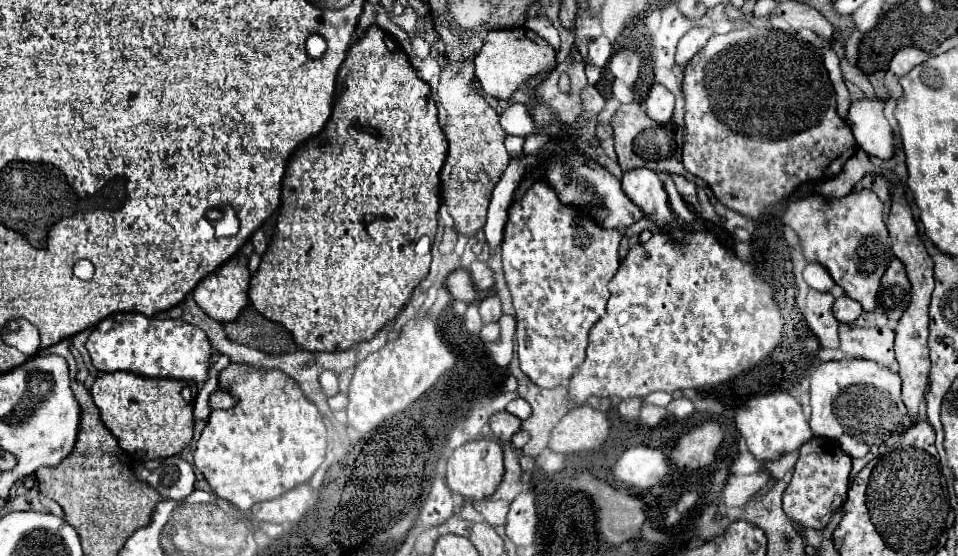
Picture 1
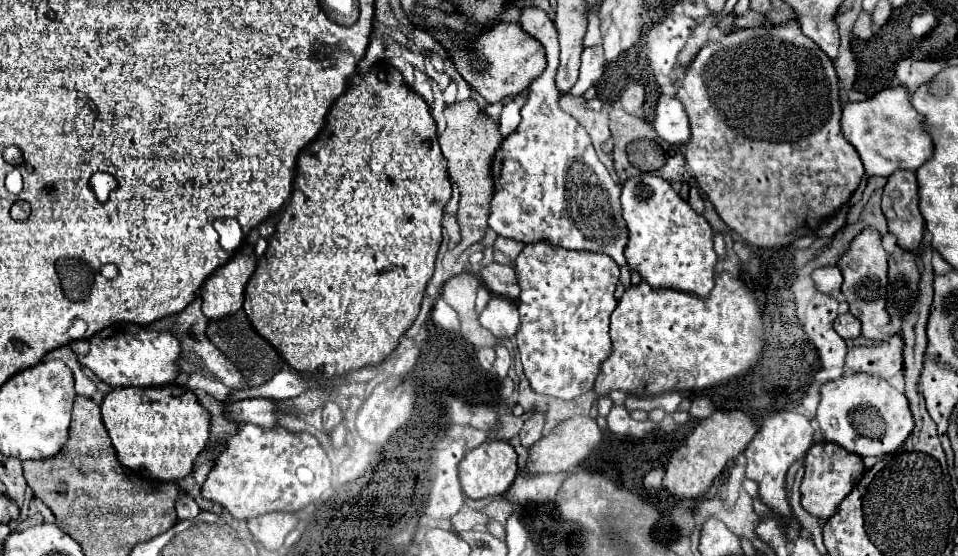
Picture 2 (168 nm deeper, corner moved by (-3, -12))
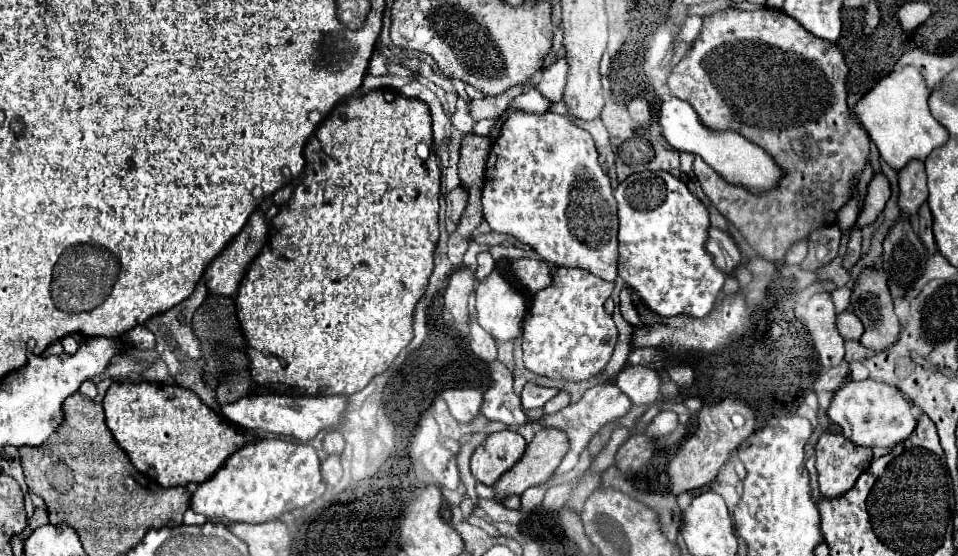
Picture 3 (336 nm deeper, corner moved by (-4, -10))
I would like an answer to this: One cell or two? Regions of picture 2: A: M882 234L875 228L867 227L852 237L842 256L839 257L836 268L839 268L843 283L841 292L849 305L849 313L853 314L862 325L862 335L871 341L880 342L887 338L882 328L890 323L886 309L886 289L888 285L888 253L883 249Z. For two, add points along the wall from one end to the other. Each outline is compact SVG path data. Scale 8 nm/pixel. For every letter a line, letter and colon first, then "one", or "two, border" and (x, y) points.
A: one

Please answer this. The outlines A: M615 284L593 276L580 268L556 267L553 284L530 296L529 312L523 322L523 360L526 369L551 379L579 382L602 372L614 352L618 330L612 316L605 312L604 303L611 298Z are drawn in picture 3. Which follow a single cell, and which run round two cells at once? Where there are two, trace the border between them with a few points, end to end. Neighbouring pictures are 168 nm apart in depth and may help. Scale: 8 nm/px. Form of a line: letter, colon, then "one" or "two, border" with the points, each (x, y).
A: one

